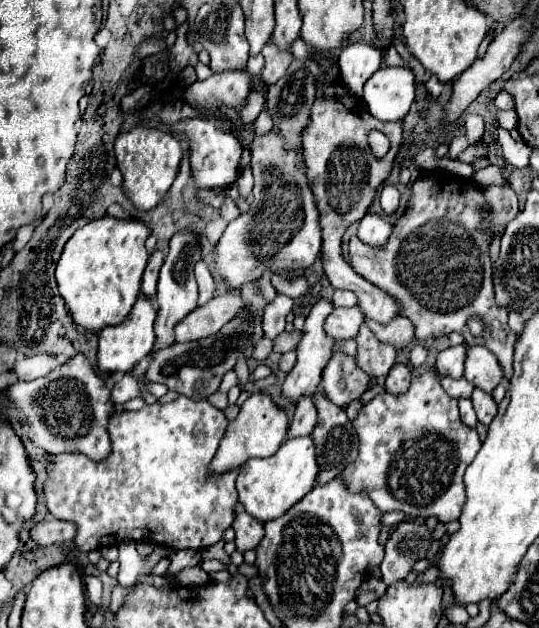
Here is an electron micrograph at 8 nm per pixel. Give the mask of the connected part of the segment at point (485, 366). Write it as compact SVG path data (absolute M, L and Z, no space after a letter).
M480 345L468 347L468 355L466 355L466 371L464 377L474 383L474 387L492 393L500 381L504 379L504 371L500 369L500 363L496 361L496 355Z

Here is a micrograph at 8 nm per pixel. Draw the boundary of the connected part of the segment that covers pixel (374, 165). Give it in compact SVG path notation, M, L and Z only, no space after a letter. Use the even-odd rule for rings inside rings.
M338 79L316 81L316 101L310 109L308 125L300 137L302 137L302 155L304 155L308 181L312 185L316 207L320 211L324 273L328 275L334 289L350 289L358 295L358 307L364 311L368 319L378 323L390 323L394 317L400 315L400 305L394 303L394 297L388 297L388 293L384 293L374 283L358 275L344 261L340 253L340 239L354 221L360 221L366 215L376 195L376 187L382 185L390 175L394 155L398 153L402 141L402 121L396 123L376 121L376 117L368 113L362 99L348 95L344 85L338 83ZM372 129L382 131L392 143L390 151L382 159L376 159L370 151L368 133Z

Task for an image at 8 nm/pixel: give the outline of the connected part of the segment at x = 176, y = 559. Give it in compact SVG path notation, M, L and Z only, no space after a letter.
M192 549L176 550L174 551L174 555L170 557L170 561L172 561L172 565L170 565L170 569L166 573L176 575L178 571L182 571L186 567L198 565L202 561L201 551Z

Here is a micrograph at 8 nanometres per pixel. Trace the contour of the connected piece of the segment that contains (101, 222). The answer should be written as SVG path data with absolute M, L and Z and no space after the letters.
M104 215L88 221L64 245L56 265L56 281L62 299L66 301L76 325L88 331L100 331L106 325L120 325L130 313L138 291L142 273L150 253L144 247L148 227L138 219L116 219Z

